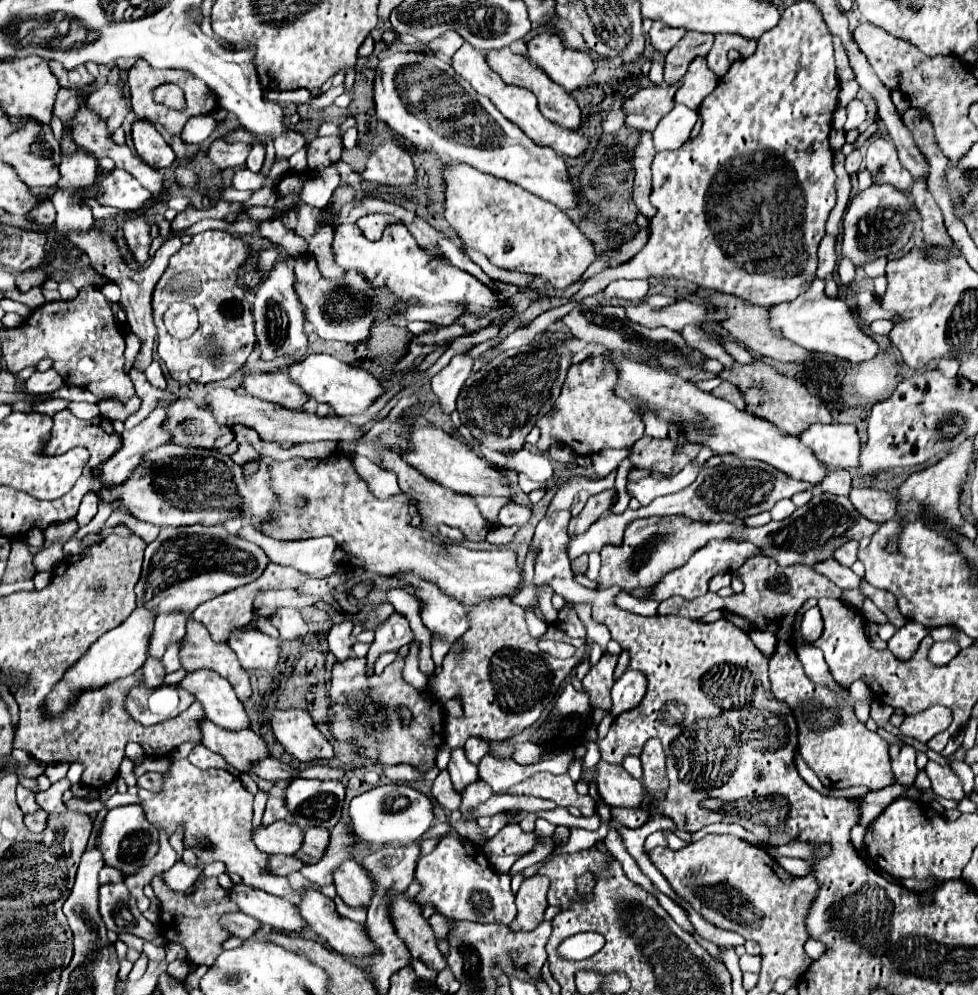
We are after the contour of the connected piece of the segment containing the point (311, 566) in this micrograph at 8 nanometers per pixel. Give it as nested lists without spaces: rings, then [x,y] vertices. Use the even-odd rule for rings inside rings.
[[[248,521],[243,522],[239,536],[261,545],[273,563],[291,565],[303,573],[309,575],[313,573],[321,577],[327,577],[337,569],[337,565],[333,563],[333,551],[335,551],[333,537],[319,537],[305,541],[277,541],[257,531]]]

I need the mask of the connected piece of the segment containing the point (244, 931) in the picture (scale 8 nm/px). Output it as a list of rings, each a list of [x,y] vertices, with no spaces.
[[[227,913],[221,917],[221,925],[241,939],[249,939],[255,935],[255,931],[261,929],[261,923],[245,913]]]

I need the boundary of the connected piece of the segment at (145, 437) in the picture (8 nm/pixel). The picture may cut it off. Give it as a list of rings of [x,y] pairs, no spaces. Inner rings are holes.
[[[157,407],[137,427],[123,431],[123,447],[103,467],[105,483],[123,483],[147,451],[157,449],[161,443],[173,439],[173,435],[163,429],[165,421],[167,407]]]

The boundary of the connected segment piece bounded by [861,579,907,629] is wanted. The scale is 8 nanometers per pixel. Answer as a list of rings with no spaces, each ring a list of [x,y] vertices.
[[[865,579],[861,581],[861,593],[865,595],[865,597],[869,597],[887,617],[889,617],[889,621],[899,629],[899,627],[903,627],[905,623],[907,623],[907,619],[899,613],[899,607],[897,607],[897,599],[895,599],[895,595],[893,593],[889,593],[889,591],[881,591],[881,589],[875,589],[875,587],[871,587]]]

